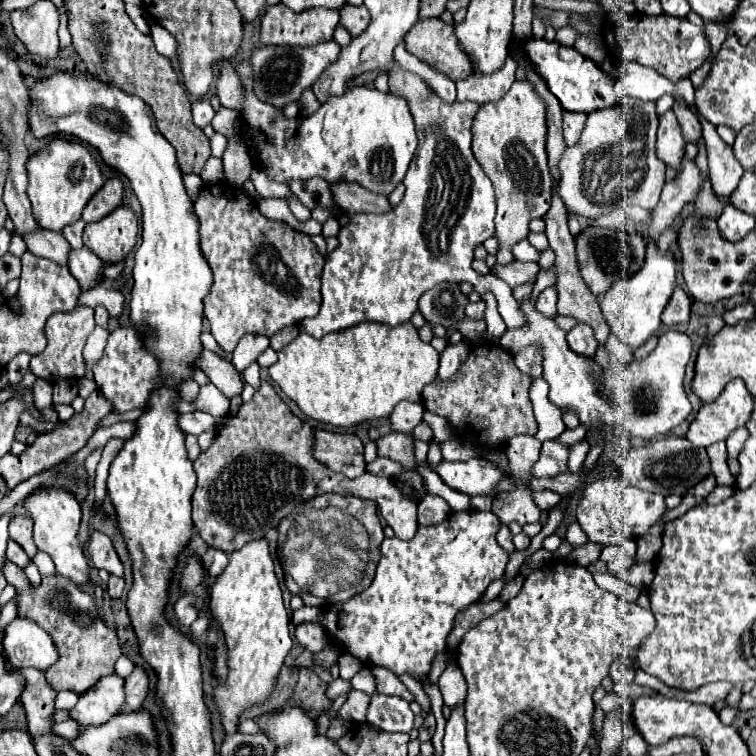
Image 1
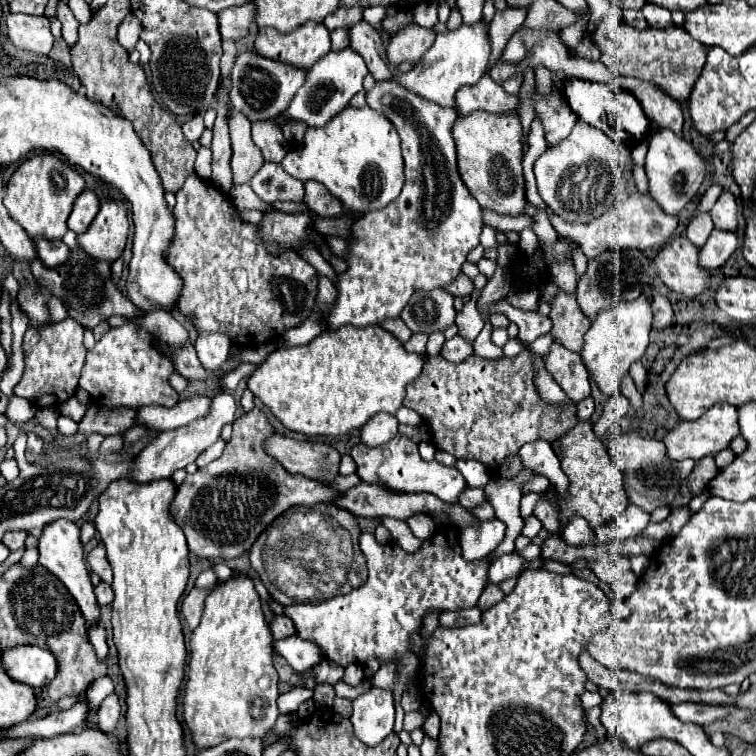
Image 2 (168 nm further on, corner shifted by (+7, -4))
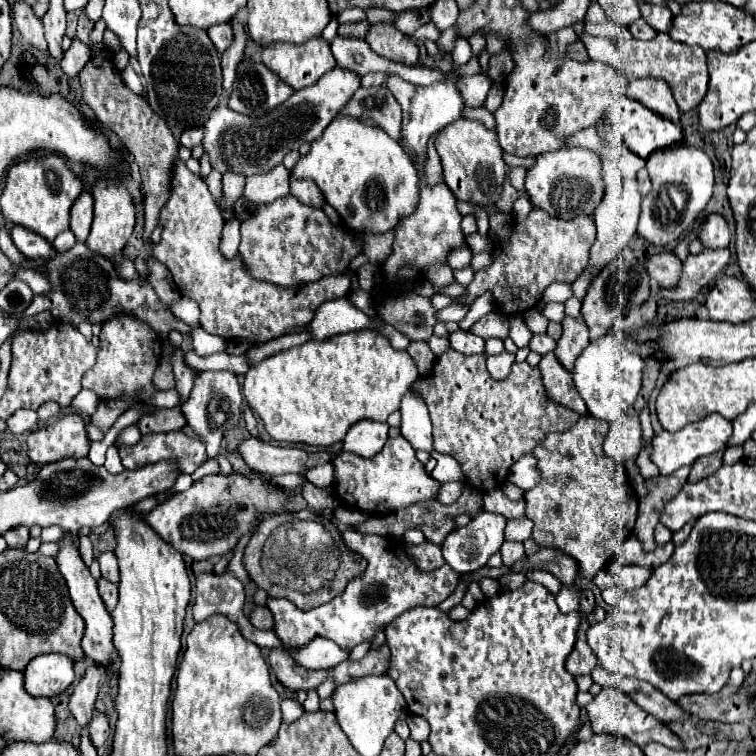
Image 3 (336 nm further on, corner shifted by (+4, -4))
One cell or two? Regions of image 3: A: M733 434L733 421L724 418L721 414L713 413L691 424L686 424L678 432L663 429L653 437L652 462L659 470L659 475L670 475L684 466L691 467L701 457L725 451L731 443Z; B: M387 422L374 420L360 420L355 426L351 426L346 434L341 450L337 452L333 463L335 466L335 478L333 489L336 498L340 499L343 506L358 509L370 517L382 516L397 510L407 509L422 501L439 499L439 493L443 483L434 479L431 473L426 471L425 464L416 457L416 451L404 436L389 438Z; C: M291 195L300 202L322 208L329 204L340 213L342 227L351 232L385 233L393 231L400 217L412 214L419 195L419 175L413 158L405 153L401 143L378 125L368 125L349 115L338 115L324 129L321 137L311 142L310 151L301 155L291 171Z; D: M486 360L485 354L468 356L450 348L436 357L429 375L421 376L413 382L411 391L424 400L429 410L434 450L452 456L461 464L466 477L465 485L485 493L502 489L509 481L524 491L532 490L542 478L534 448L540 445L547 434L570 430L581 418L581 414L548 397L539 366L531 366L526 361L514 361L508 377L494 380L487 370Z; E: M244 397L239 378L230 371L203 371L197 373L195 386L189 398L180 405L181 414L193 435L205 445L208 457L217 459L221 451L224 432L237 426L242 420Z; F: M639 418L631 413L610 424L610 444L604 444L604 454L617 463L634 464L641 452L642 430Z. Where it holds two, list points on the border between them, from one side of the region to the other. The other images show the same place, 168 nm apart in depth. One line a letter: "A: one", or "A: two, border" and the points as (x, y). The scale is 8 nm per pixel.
A: one
B: two, border (388, 437), (380, 449), (370, 457), (361, 456), (353, 451), (341, 450)
C: two, border (291, 177), (309, 178), (320, 190), (326, 203)
D: two, border (532, 451), (530, 450), (525, 453), (510, 467), (507, 481)
E: one
F: one

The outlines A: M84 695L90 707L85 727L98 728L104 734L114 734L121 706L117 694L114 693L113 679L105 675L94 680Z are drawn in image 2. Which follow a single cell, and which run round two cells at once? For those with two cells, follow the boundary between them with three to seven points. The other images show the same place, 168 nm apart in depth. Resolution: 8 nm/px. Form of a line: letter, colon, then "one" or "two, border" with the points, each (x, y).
A: two, border (113, 693), (110, 693), (97, 708), (94, 717), (94, 724), (97, 727)

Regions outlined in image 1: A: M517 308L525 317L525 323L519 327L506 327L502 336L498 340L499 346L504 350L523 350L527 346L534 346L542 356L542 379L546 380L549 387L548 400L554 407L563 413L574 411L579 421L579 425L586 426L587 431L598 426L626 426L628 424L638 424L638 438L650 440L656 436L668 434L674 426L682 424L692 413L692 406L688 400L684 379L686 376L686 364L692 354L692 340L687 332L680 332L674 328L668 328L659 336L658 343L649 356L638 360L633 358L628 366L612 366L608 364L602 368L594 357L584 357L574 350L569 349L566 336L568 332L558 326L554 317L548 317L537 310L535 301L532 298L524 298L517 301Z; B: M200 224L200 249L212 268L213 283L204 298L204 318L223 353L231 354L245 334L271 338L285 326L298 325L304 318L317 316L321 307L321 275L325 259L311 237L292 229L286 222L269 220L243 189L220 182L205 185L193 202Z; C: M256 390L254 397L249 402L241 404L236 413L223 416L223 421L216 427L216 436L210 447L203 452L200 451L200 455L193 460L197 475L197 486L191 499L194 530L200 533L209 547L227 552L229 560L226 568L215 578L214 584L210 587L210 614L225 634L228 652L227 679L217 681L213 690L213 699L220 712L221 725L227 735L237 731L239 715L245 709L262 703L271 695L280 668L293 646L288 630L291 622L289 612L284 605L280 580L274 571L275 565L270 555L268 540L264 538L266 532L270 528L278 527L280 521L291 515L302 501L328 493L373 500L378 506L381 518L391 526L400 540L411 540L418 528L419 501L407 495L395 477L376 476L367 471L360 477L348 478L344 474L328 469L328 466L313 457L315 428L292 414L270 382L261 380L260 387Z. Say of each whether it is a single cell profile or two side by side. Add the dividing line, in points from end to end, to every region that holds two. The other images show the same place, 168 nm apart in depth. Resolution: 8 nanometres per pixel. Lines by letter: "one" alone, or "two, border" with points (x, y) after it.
A: one
B: one
C: two, border (263, 537), (251, 539), (228, 555)

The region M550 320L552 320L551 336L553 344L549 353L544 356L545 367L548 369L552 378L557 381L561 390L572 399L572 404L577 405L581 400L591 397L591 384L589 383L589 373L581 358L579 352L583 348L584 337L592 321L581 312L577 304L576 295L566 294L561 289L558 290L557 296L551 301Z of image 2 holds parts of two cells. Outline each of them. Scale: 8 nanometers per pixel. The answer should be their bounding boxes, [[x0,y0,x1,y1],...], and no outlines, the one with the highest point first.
[[550,289,592,353],[544,342,591,405]]

